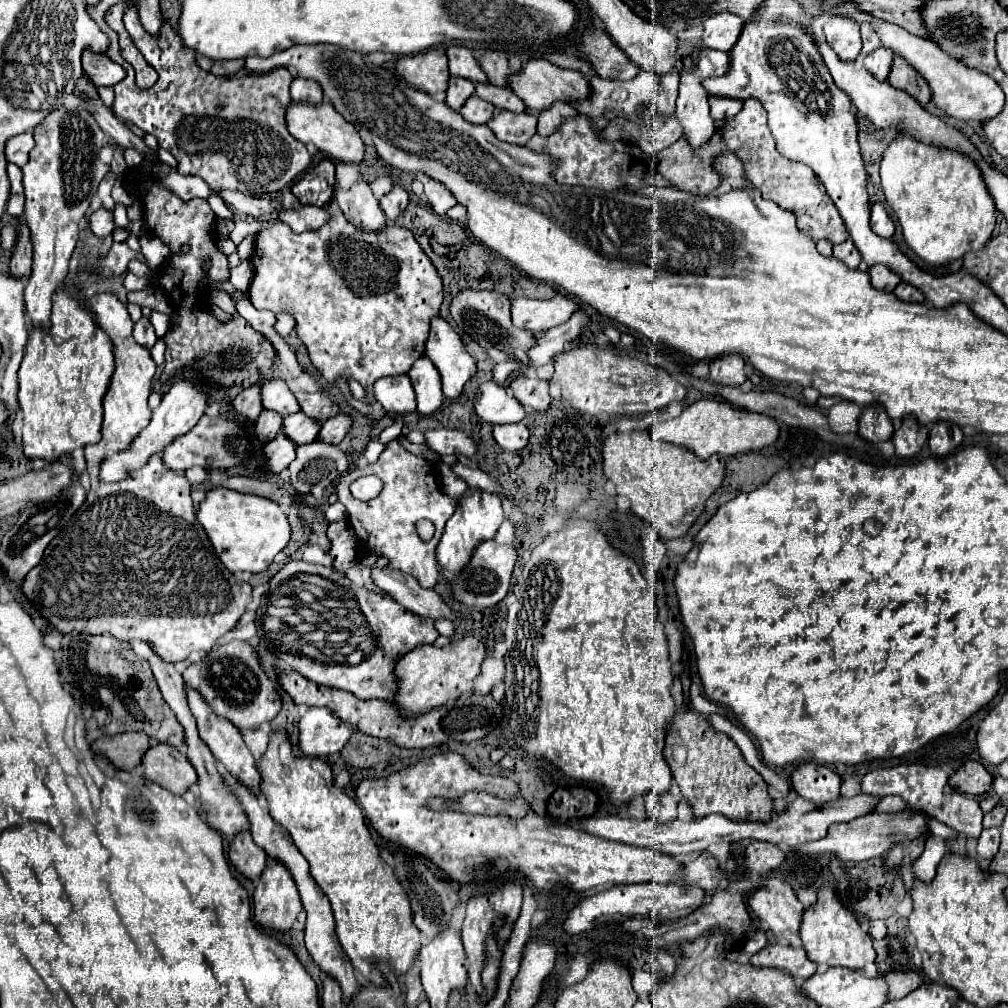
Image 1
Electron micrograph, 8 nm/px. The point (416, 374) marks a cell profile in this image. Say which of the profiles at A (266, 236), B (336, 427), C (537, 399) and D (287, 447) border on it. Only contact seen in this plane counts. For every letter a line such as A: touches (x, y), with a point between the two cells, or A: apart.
A: touches (413, 363)
B: apart
C: apart
D: apart

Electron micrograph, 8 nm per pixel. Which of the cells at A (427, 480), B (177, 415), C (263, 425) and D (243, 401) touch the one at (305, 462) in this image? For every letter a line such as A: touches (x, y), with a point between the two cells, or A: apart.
A: touches (338, 478)
B: apart
C: apart
D: apart

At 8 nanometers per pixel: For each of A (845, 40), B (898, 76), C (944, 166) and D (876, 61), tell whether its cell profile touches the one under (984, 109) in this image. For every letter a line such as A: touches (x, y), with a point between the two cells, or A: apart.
A: touches (847, 16)
B: touches (918, 71)
C: apart
D: touches (889, 48)

